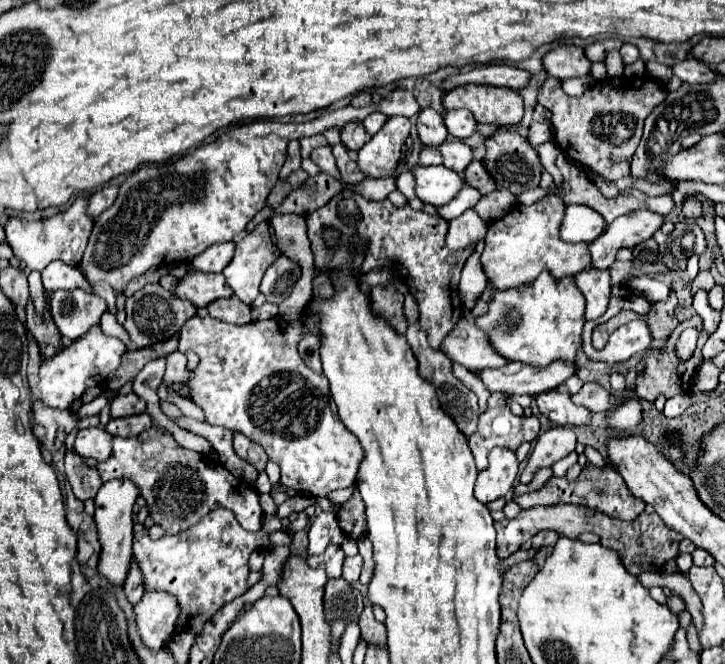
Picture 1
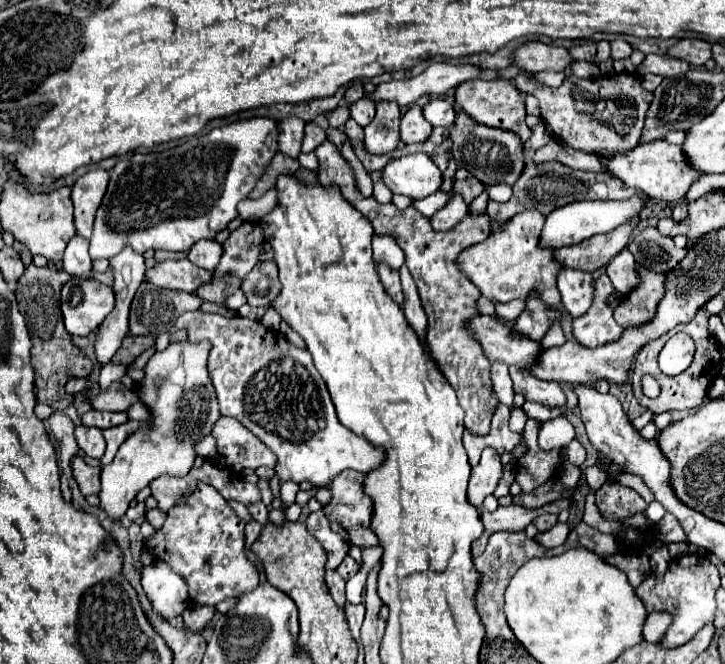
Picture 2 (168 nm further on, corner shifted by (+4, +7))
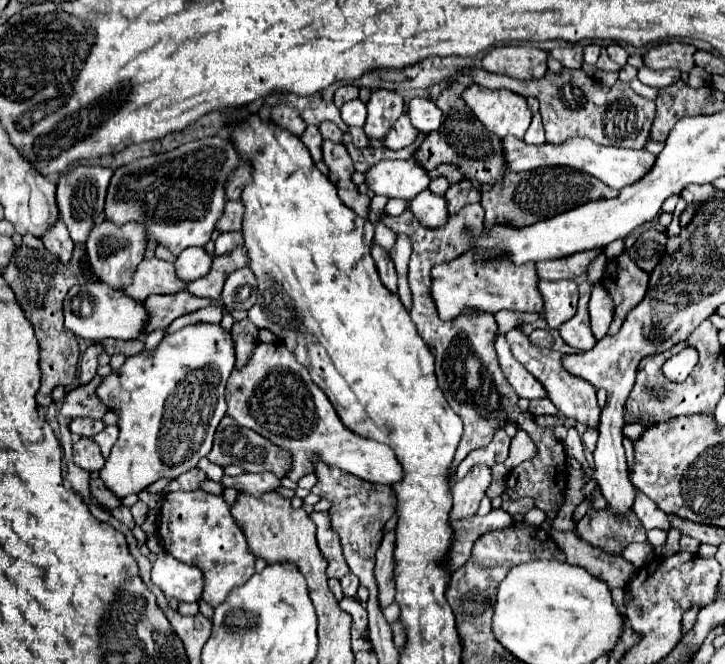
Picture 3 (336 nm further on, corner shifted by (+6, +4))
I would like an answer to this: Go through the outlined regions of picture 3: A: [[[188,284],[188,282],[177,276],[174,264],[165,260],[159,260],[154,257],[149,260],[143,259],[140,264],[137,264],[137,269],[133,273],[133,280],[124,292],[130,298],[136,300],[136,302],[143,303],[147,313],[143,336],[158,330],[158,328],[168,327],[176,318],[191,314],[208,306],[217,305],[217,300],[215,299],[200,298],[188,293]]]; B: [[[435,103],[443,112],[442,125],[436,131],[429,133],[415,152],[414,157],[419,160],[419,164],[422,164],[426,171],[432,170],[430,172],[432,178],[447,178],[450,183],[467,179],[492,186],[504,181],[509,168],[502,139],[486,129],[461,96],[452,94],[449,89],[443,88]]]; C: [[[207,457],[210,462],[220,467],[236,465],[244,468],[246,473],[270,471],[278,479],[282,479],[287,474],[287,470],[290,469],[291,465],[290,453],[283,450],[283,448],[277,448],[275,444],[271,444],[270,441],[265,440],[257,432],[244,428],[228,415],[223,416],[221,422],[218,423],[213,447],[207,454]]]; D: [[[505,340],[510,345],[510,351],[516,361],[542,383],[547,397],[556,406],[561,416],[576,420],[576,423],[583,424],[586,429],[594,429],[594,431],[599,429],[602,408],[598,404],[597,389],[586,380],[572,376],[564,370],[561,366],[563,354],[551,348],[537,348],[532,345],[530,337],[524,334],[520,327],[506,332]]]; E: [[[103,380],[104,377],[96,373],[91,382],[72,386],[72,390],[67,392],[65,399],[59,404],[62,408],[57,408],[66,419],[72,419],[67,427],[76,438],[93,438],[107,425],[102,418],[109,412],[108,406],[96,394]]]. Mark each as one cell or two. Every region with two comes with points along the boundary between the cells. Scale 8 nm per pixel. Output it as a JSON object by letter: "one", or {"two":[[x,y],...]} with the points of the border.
{"A":{"two":[[186,289],[174,293],[151,294],[143,302]]},"B":{"two":[[432,170],[442,163],[450,164],[464,178]]},"C":"one","D":"one","E":{"two":[[72,419],[78,416],[101,419]]}}

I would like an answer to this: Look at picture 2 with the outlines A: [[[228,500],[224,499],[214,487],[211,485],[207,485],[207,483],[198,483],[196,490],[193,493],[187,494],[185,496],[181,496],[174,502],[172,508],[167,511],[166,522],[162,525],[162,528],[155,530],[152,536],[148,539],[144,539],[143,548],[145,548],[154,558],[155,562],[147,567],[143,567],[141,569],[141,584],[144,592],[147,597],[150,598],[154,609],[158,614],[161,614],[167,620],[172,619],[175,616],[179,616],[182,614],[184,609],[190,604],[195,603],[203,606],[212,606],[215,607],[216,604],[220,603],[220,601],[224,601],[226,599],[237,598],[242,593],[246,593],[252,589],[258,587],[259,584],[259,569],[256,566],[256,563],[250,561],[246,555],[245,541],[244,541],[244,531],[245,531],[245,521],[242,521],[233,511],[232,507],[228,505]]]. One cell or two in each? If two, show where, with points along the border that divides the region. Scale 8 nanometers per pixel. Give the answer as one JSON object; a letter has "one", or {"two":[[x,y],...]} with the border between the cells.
{"A":{"two":[[155,560],[163,560],[181,576],[187,585],[190,602]]}}

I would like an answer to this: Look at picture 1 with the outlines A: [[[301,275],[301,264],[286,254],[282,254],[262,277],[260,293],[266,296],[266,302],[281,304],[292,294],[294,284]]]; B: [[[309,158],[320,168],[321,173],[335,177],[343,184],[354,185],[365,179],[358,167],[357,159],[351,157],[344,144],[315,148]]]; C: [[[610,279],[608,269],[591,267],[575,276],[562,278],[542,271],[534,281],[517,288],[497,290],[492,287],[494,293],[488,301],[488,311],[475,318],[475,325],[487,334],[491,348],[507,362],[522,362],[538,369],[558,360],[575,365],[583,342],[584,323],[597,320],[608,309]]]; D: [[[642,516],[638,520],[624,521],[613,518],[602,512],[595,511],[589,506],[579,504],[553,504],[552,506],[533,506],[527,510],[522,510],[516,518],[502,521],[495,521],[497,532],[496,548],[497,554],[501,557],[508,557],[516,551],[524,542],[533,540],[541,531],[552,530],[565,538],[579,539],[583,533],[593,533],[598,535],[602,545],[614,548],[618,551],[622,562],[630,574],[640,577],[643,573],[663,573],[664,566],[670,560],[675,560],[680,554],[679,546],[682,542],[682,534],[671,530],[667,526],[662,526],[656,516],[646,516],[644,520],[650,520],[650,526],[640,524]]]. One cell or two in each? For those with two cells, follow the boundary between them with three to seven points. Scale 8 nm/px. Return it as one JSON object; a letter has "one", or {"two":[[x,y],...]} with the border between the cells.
{"A":"one","B":{"two":[[333,147],[332,154],[339,178]]},"C":{"two":[[575,276],[575,284],[585,299],[584,317],[587,320]]},"D":"one"}

